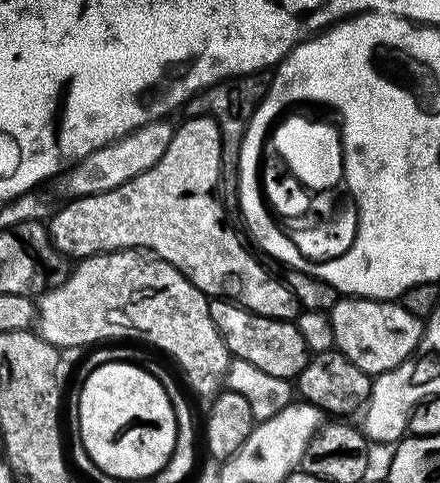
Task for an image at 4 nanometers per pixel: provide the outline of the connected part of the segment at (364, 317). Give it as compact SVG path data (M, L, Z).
M342 297L329 317L336 351L370 376L391 371L412 357L424 333L424 323L397 302Z

